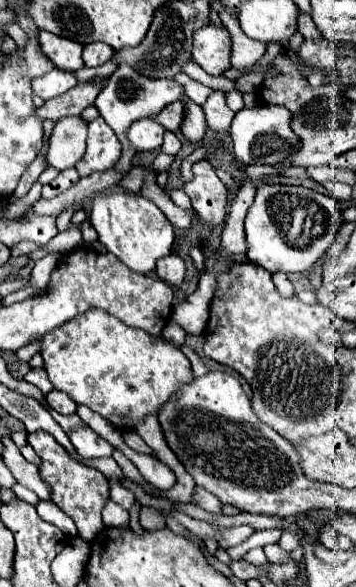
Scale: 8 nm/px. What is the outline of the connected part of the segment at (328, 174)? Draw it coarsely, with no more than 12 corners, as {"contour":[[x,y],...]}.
{"contour":[[328,166],[307,168],[307,174],[320,184],[334,180],[335,170]]}

